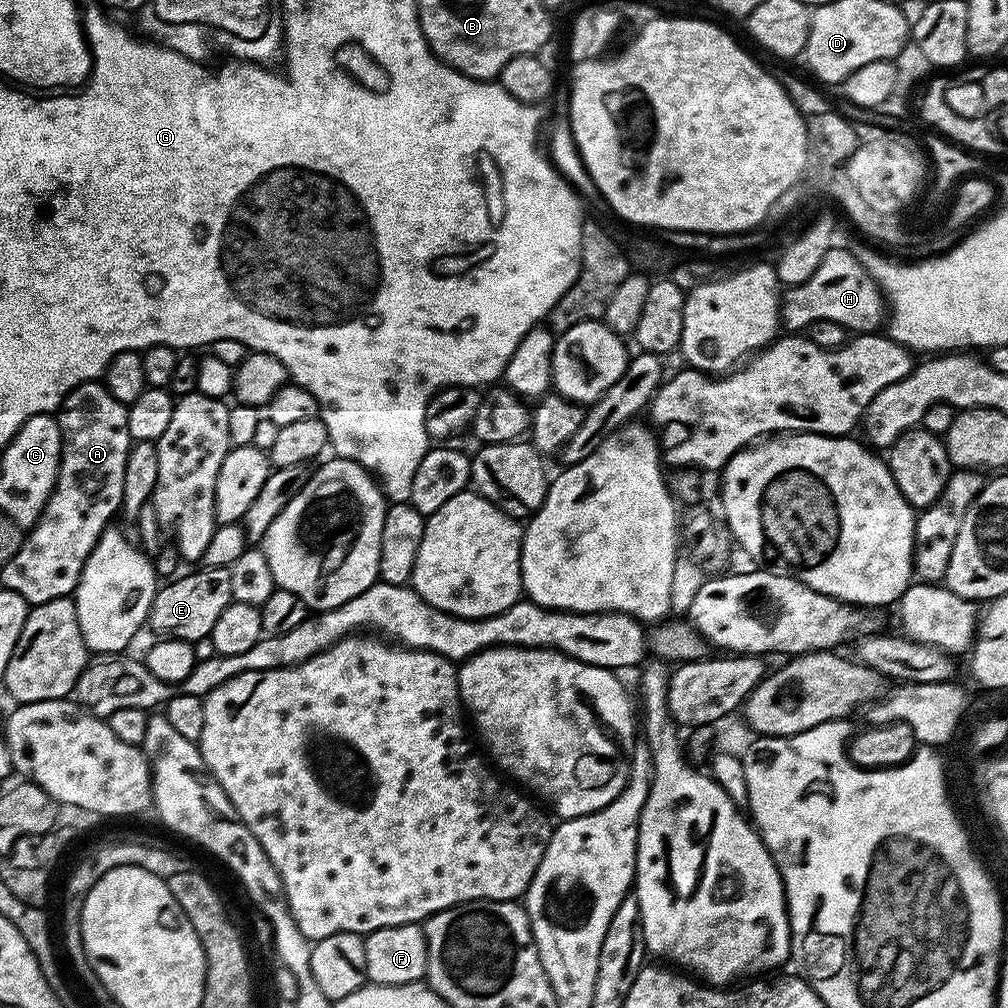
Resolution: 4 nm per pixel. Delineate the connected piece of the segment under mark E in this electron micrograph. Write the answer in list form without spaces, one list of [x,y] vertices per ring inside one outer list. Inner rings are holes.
[[[197,568],[197,572],[180,576],[157,591],[146,624],[149,629],[152,627],[154,631],[160,632],[156,634],[161,637],[194,641],[211,636],[214,622],[218,622],[222,610],[226,610],[226,606],[233,603],[227,568]]]

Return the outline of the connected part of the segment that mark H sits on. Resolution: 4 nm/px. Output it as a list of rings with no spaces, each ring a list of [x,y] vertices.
[[[834,246],[822,258],[818,270],[806,278],[806,282],[791,285],[780,297],[780,323],[789,333],[803,333],[814,322],[838,322],[849,333],[852,334],[872,334],[877,331],[876,328],[885,323],[886,320],[886,297],[880,291],[880,287],[874,282],[874,278],[864,268],[859,255],[855,251],[847,252],[840,246]]]

